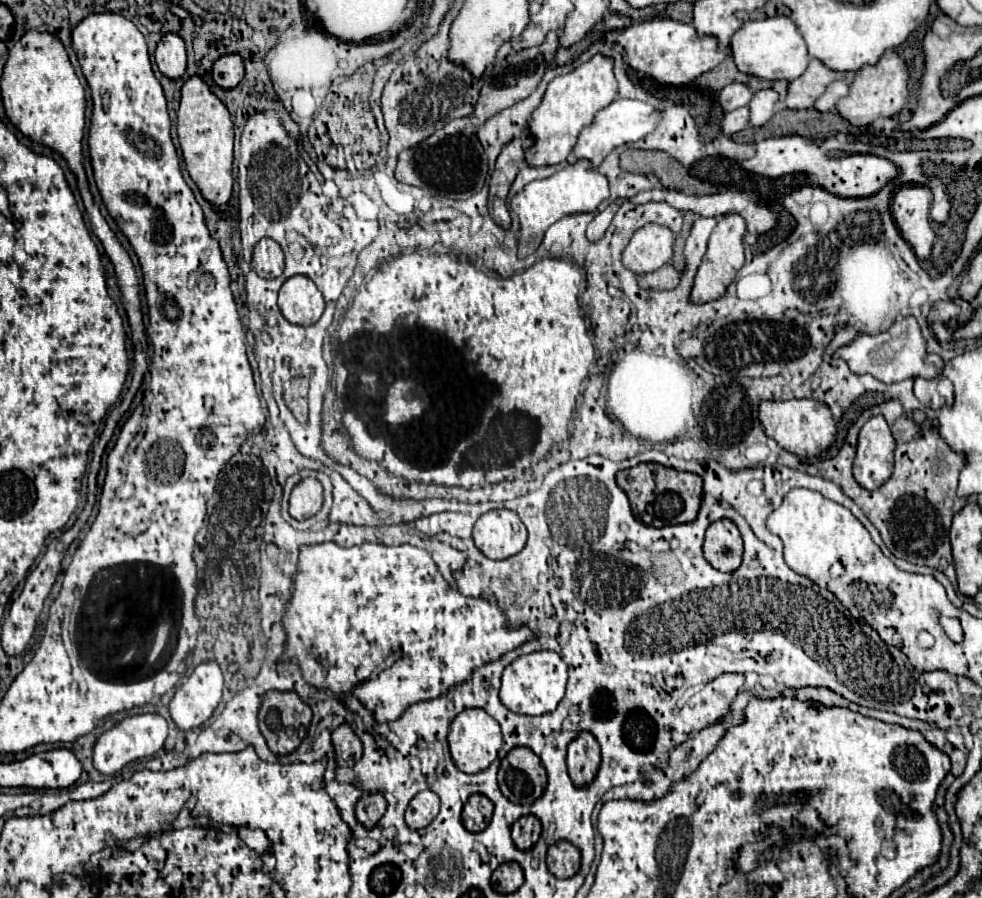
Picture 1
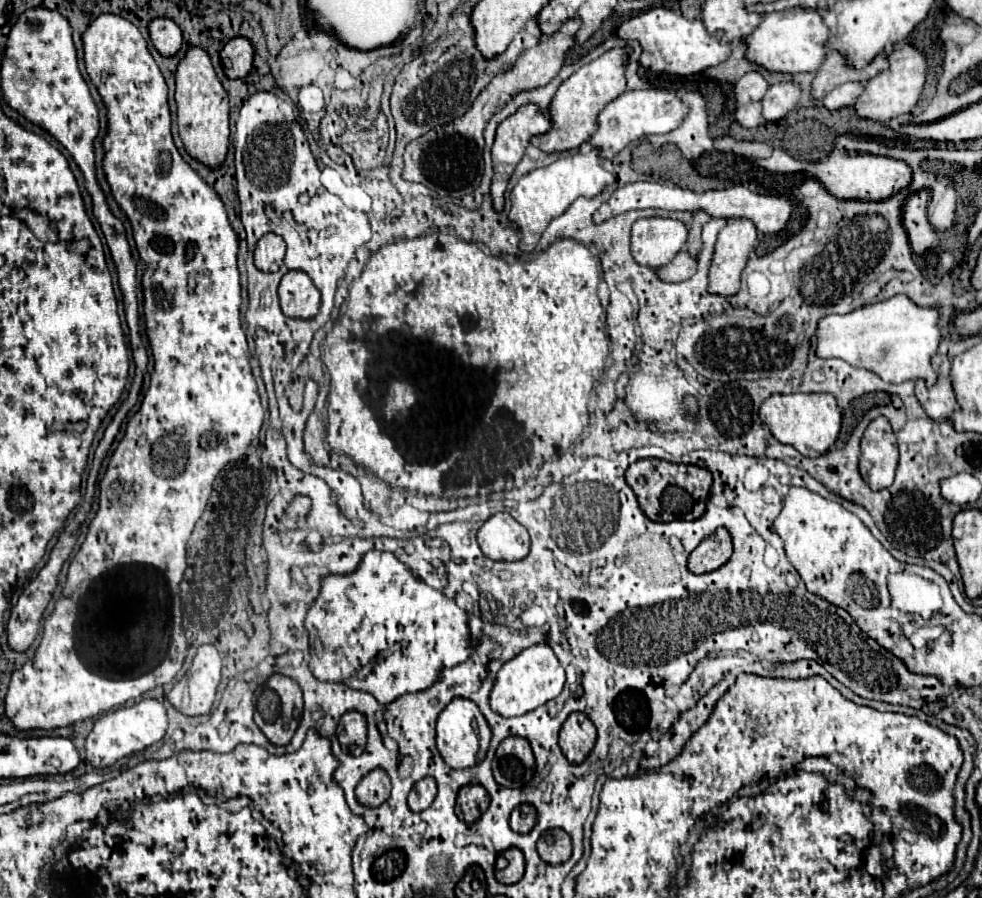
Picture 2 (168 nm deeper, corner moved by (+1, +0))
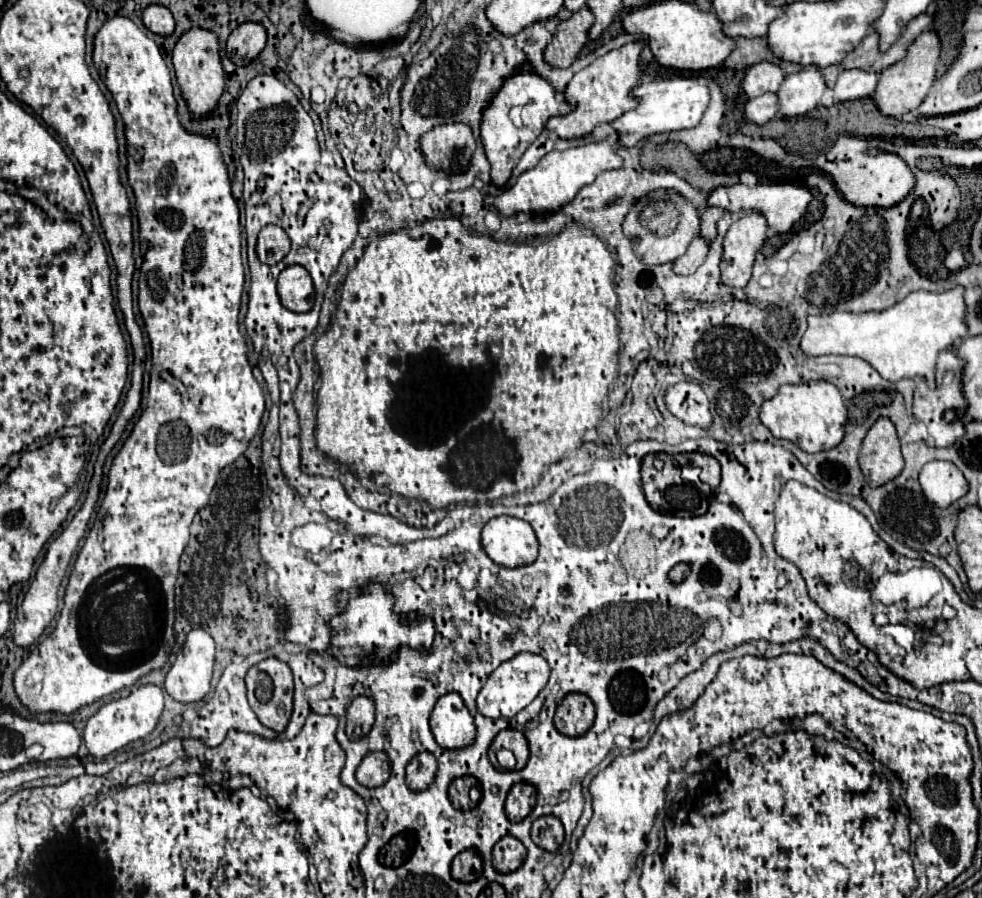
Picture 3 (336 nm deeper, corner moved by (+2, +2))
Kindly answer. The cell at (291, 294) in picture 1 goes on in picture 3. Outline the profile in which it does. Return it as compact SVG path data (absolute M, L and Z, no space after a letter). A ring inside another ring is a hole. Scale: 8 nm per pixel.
M286 266L278 276L278 294L292 312L308 312L314 306L314 284L306 268Z

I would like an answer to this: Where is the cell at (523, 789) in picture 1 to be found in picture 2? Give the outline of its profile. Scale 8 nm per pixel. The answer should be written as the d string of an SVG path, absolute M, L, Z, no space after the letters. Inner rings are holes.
M511 736L501 742L493 760L493 778L505 788L525 788L535 776L535 756L525 738Z

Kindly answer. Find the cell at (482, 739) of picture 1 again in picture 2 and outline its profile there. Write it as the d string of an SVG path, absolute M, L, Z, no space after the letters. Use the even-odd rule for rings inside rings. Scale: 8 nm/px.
M453 698L451 704L437 718L437 750L441 752L447 766L453 770L465 770L477 766L485 758L491 742L491 730L485 722L485 716L475 702L465 698Z

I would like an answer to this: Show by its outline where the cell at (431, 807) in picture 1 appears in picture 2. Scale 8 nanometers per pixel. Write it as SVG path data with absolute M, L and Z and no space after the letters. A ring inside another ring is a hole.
M423 778L419 780L411 794L409 794L409 808L413 812L421 812L421 810L427 810L431 804L433 804L433 798L437 796L437 786L435 786L435 780L433 778Z

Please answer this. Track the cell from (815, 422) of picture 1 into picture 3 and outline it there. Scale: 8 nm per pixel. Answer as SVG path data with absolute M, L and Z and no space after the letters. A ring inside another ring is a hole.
M810 380L804 384L780 386L778 394L760 408L760 422L776 436L794 442L804 452L822 452L838 446L844 438L848 410L840 390L826 380Z

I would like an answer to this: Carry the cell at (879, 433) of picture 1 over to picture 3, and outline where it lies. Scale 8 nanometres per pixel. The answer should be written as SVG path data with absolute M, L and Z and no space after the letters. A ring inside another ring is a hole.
M878 418L868 430L858 456L860 470L872 488L894 480L904 470L896 428L888 418Z

